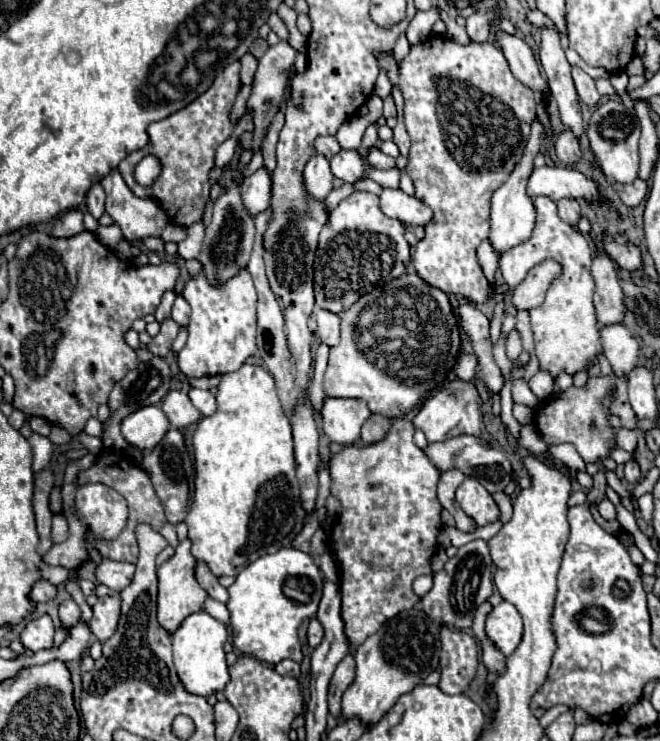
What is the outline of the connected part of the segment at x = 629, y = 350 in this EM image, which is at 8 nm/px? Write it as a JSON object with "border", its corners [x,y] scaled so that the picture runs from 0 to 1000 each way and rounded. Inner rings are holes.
{"border":[[[924,437],[909,443],[915,478],[933,505],[955,505],[958,497],[967,494],[967,459],[964,453],[942,437]]]}

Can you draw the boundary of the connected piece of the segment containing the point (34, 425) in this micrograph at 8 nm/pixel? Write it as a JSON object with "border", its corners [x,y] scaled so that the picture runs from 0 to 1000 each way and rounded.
{"border":[[[48,561],[48,564],[45,564],[45,578],[48,578],[48,583],[55,583],[55,586],[73,588],[73,586],[76,586],[76,578],[79,578],[79,572],[76,572],[70,564]]]}

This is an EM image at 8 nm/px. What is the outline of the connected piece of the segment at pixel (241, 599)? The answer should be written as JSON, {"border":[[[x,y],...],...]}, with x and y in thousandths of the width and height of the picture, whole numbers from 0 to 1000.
{"border":[[[427,740],[415,748],[400,748],[348,791],[348,810],[342,821],[348,823],[348,848],[355,858],[355,872],[394,893],[424,893],[427,888],[458,891],[458,872],[452,861],[452,848],[464,834],[473,834],[482,823],[488,807],[488,775],[476,761],[473,750],[448,742]]]}

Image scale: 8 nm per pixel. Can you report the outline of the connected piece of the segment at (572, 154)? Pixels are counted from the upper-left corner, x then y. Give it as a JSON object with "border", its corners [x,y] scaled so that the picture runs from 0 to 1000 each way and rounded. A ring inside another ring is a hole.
{"border":[[[855,175],[855,178],[845,181],[839,200],[842,200],[845,216],[848,216],[852,221],[858,221],[858,224],[867,224],[867,221],[873,221],[873,219],[882,213],[876,186],[873,186],[864,175]]]}

